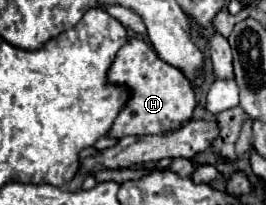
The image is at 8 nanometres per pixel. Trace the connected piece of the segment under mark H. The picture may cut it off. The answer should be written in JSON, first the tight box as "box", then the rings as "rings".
{"box":[107,37,197,139],"rings":[[[129,37],[129,41],[119,49],[113,59],[107,81],[111,85],[121,85],[129,91],[129,99],[119,111],[107,137],[121,139],[125,135],[163,135],[179,129],[183,123],[191,121],[193,109],[197,105],[195,93],[183,73],[167,63],[163,63],[155,51],[141,39]]]}

